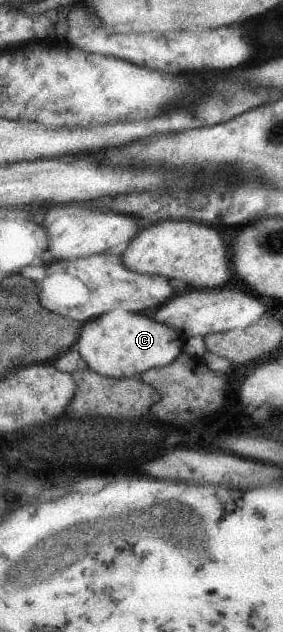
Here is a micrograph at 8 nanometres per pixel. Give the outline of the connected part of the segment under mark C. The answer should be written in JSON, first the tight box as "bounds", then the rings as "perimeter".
{"bounds":[75,310,183,379],"perimeter":[[[113,310],[82,323],[75,349],[90,371],[120,379],[173,362],[182,351],[183,341],[177,329],[147,318],[142,313]]]}

